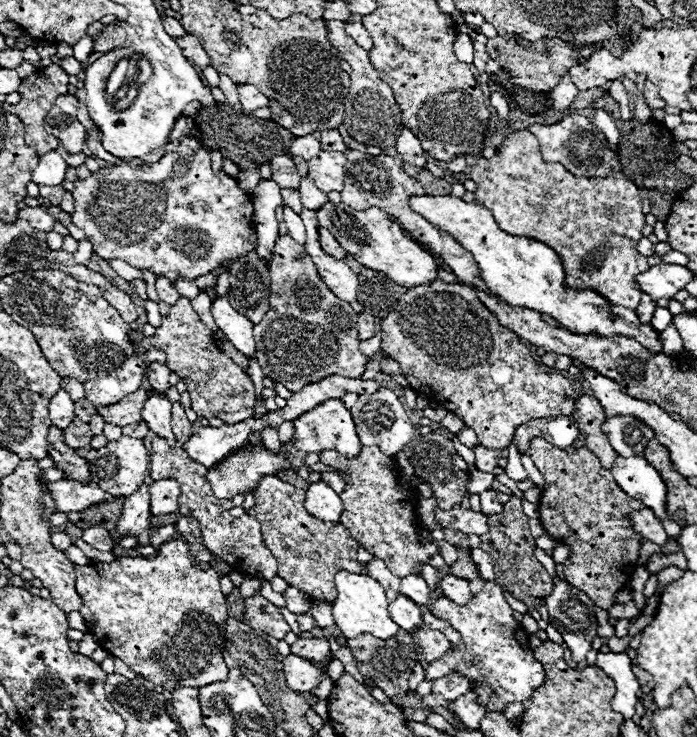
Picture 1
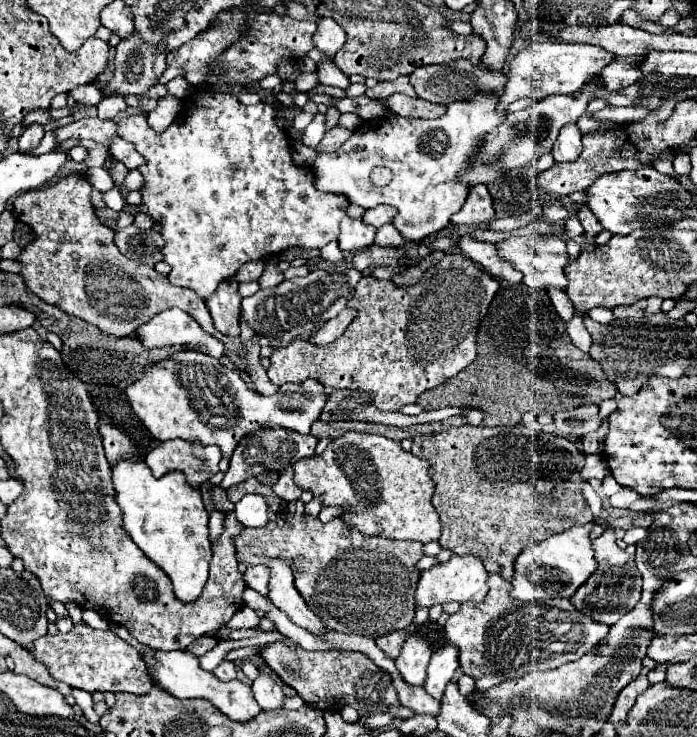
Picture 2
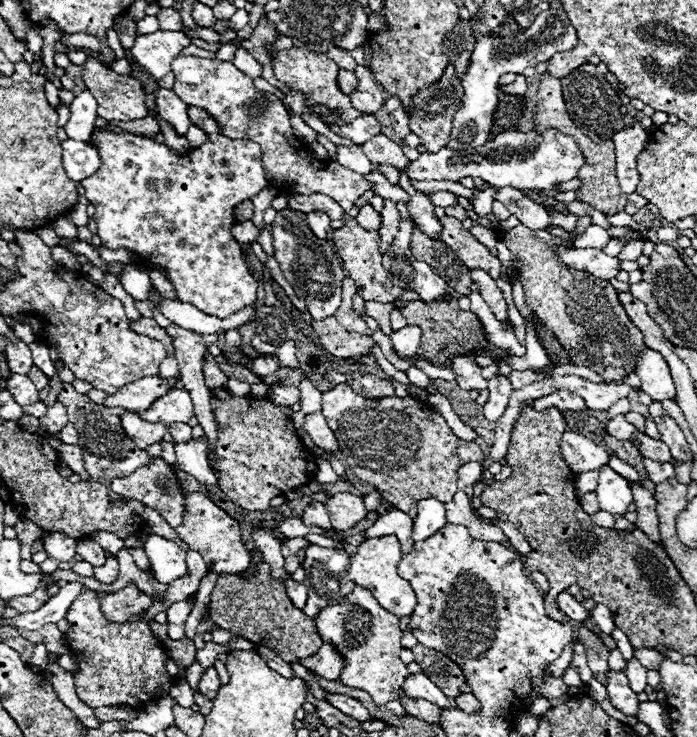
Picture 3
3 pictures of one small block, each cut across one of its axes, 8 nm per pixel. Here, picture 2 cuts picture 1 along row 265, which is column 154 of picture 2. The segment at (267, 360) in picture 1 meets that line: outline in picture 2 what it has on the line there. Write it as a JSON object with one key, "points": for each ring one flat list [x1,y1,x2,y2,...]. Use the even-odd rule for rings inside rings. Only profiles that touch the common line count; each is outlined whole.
{"points":[[66,176,52,186,22,192,14,200,14,216,36,232,32,246,26,246,18,258,24,262,20,274,28,290,66,314,82,318,114,336,128,336,160,310,178,306,196,318,206,332,210,330,212,336,224,342,224,354,228,352,232,356,236,348,242,348,240,342,216,332,210,312,200,296,188,288,170,284,164,274,158,274,154,268,136,260,128,260,118,250,114,244,114,232,100,224,94,214,90,190,92,186,84,176]]}

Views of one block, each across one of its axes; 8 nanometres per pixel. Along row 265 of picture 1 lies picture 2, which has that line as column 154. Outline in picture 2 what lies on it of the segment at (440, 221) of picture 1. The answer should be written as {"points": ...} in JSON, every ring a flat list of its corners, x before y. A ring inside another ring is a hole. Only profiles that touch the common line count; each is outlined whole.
{"points":[[122,458,112,466,112,482,116,490,114,500,122,510,124,530,130,534,134,544,168,574,168,578,174,584,176,598,182,602,194,602,208,580,208,562,212,558,208,538,208,512,204,508,200,490,194,490,194,486,186,482,182,472,170,472,162,478,154,478,144,460,130,458]]}

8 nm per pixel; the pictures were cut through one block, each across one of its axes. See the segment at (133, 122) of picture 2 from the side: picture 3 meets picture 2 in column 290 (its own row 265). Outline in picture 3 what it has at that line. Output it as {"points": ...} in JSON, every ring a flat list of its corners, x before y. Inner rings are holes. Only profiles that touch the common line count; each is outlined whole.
{"points":[[100,130,92,134,90,142,98,150,102,164,96,174,82,180,82,186,90,204,96,206,94,220,104,248,128,248,140,256,142,264,162,268,174,284,178,298,208,316,228,318,256,302,258,282,252,278,246,262,242,260,240,244,230,236,230,226,236,222,232,216,234,206,250,200,268,186,262,168,262,150,256,142,208,134,206,144,192,148,188,156,176,156,166,144,158,144,152,138,130,132,114,134]]}

